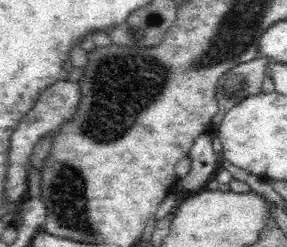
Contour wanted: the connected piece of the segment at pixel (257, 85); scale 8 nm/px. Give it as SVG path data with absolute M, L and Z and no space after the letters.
M258 56L252 61L236 65L220 77L216 91L218 111L212 121L213 128L221 125L225 113L243 97L261 92L269 64L270 61L266 57Z

